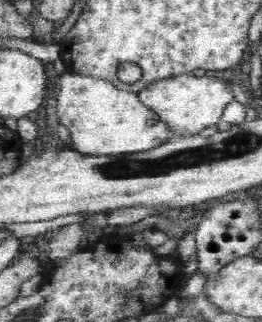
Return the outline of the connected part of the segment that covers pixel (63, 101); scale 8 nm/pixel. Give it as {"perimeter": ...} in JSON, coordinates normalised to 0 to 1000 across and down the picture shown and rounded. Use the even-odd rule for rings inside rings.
{"perimeter":[[[248,224],[221,239],[218,283],[195,301],[214,320],[214,360],[267,407],[290,472],[336,488],[408,488],[569,475],[668,425],[607,357],[553,329],[527,289],[454,280],[405,245],[313,224]]]}

